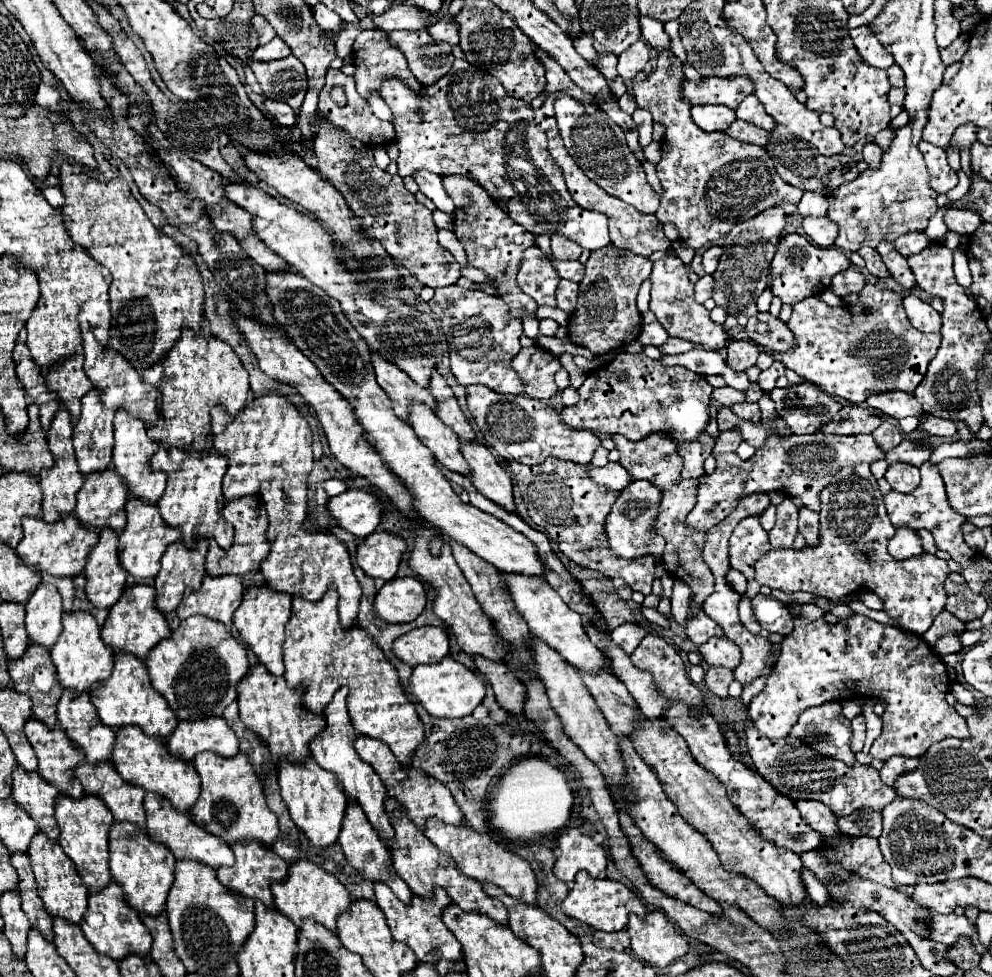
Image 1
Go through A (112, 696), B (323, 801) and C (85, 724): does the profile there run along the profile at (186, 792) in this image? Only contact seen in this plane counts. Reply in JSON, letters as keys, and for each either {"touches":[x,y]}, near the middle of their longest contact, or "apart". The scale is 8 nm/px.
{"A":{"touches":[142,732]},"B":"apart","C":{"touches":[113,746]}}

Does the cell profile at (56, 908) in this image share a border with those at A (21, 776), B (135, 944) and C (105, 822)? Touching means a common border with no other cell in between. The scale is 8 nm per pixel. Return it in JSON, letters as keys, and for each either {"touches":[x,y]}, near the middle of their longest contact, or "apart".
{"A":{"touches":[48,836]},"B":{"touches":[86,909]},"C":{"touches":[73,865]}}

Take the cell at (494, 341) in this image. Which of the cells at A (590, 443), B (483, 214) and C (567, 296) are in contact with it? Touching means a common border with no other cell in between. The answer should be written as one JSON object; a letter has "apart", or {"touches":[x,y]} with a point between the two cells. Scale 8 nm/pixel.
{"A":{"touches":[493,390]},"B":{"touches":[508,307]},"C":"apart"}

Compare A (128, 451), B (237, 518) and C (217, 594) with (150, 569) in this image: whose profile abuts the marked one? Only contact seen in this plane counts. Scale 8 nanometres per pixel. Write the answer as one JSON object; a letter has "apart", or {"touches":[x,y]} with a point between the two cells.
{"A":{"touches":[143,500]},"B":"apart","C":"apart"}

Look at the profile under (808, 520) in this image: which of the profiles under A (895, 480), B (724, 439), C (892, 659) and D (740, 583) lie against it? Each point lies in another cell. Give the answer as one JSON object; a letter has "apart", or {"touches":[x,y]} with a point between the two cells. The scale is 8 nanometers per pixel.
{"A":"apart","B":"apart","C":"apart","D":"apart"}

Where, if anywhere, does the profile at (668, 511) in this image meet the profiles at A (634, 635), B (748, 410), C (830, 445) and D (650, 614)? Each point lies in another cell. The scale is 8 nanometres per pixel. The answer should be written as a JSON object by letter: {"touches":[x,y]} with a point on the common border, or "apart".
{"A":"apart","B":"apart","C":{"touches":[690,511]},"D":"apart"}

